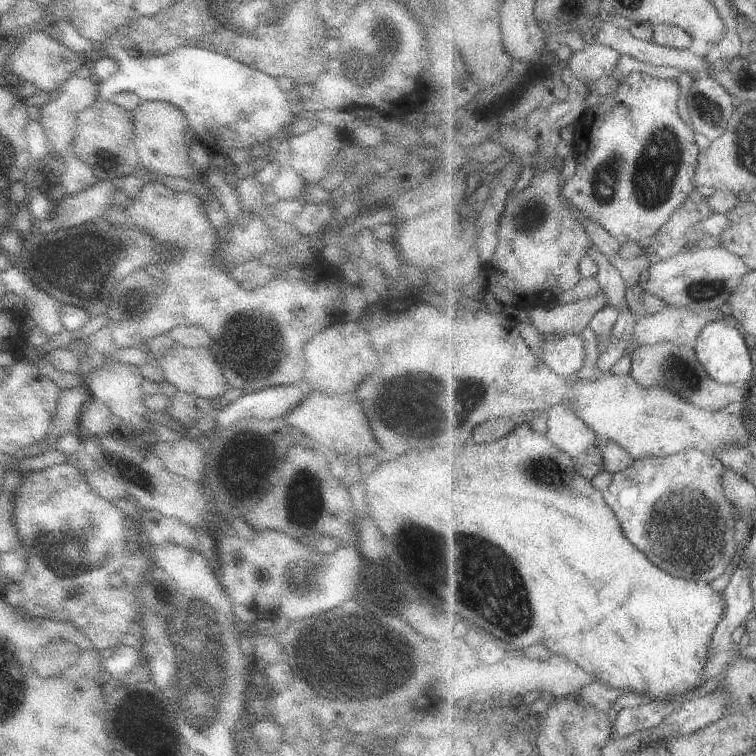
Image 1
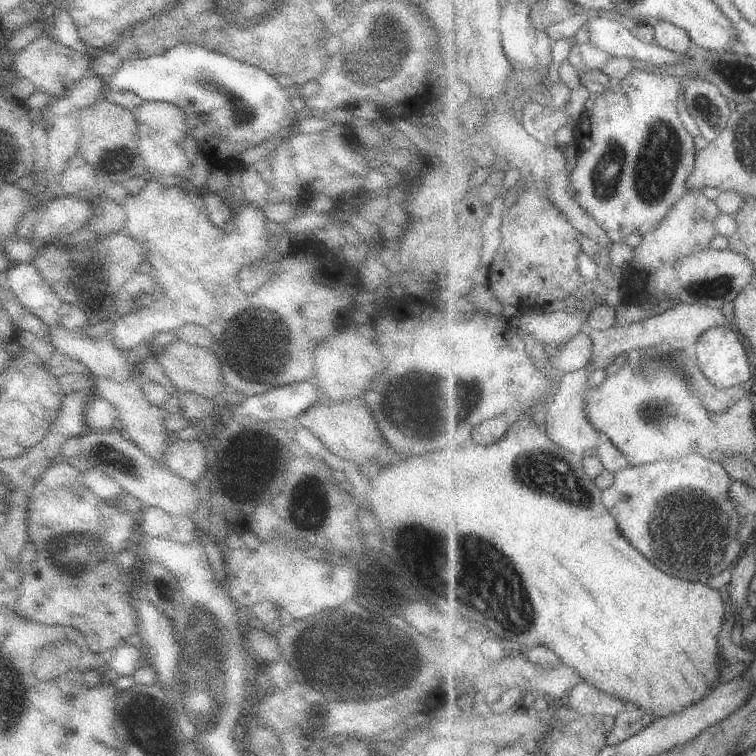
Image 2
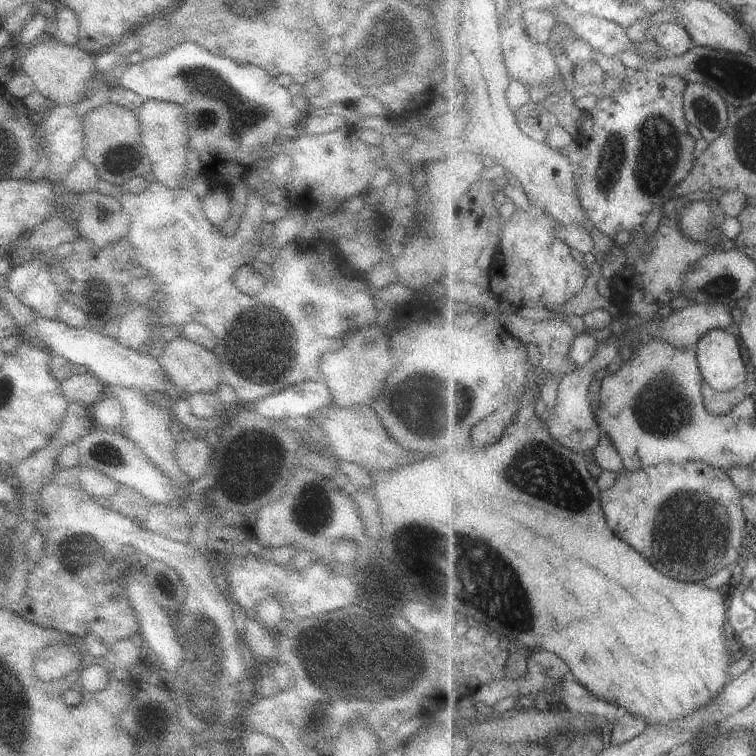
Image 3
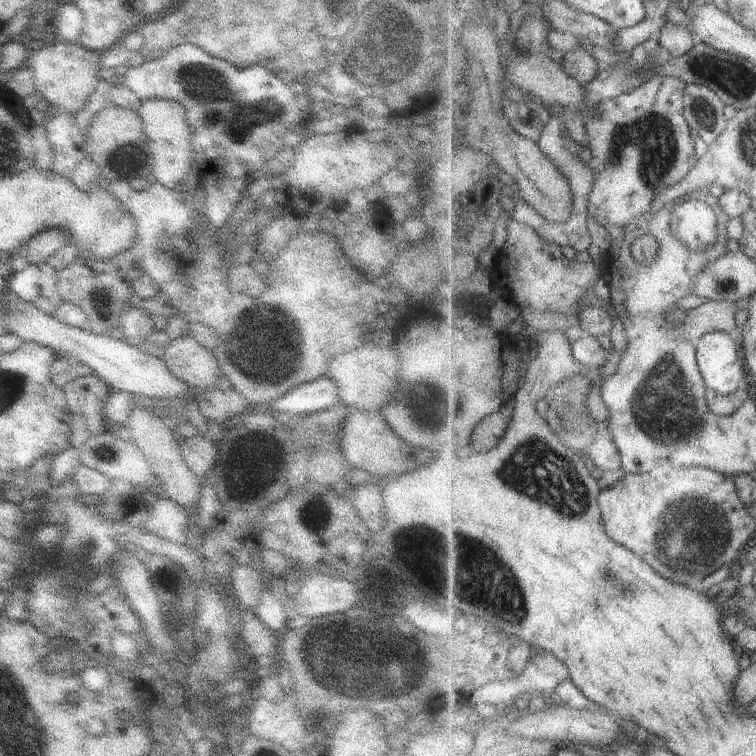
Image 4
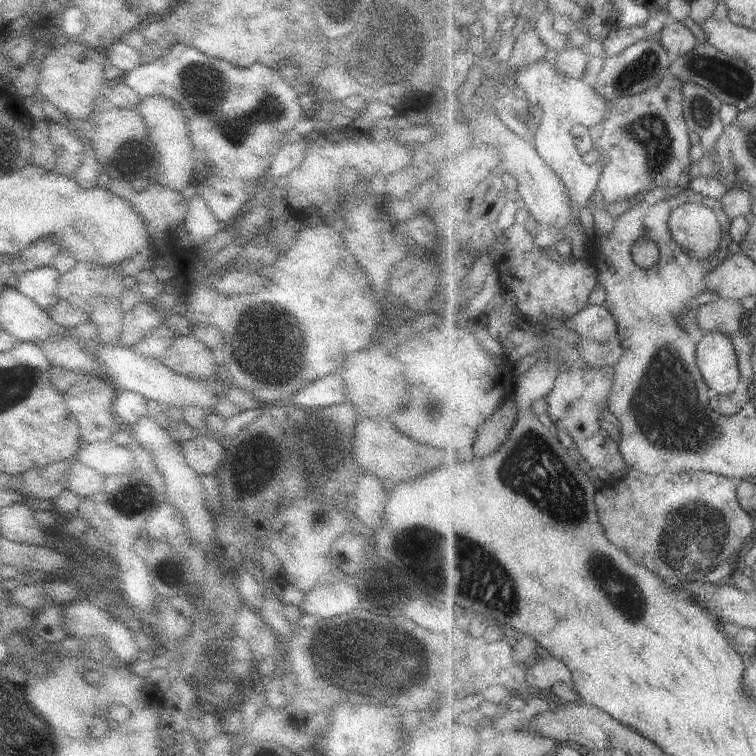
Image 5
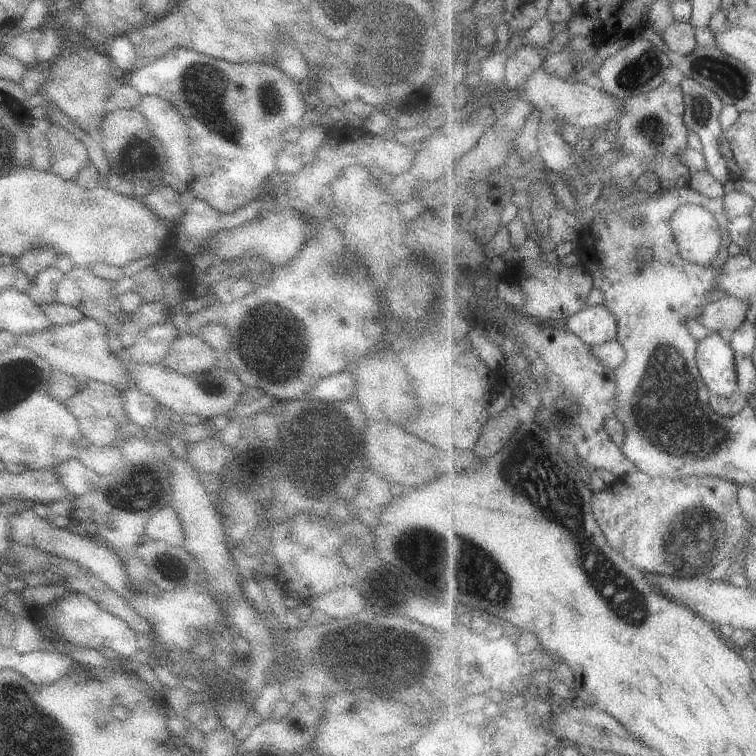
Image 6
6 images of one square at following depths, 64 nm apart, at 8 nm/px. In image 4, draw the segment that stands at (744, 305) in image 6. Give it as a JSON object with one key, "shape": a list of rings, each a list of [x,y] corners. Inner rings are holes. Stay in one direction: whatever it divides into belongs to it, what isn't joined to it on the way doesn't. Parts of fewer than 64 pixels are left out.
{"shape":[[[707,301],[695,310],[689,310],[689,318],[683,326],[675,326],[682,339],[697,343],[711,331],[733,332],[737,328],[737,304],[731,301]]]}

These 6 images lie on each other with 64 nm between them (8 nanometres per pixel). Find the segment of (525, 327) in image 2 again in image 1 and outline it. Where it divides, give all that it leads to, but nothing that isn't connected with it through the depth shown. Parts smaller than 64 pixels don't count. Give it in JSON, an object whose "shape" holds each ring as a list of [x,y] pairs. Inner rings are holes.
{"shape":[[[599,294],[575,304],[565,304],[553,310],[535,308],[529,312],[529,324],[535,326],[545,338],[581,334],[598,310],[605,306],[605,295]]]}

